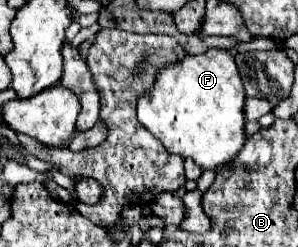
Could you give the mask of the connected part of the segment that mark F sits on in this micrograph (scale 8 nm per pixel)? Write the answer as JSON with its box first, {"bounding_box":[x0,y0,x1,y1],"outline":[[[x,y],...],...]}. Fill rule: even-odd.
{"bounding_box":[137,50,245,170],"outline":[[[207,50],[163,68],[155,88],[137,102],[139,122],[161,140],[169,154],[193,158],[203,170],[229,166],[243,148],[245,136],[245,90],[233,54]]]}

